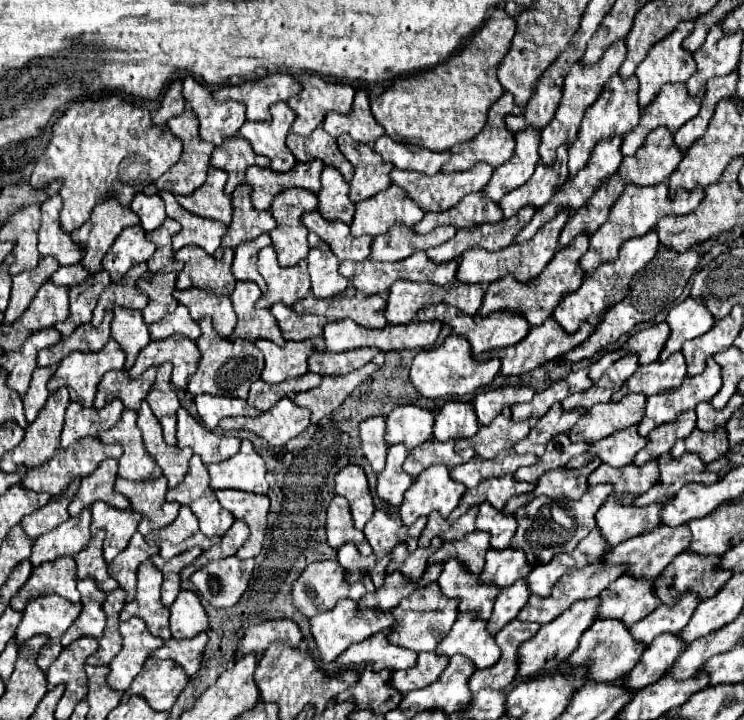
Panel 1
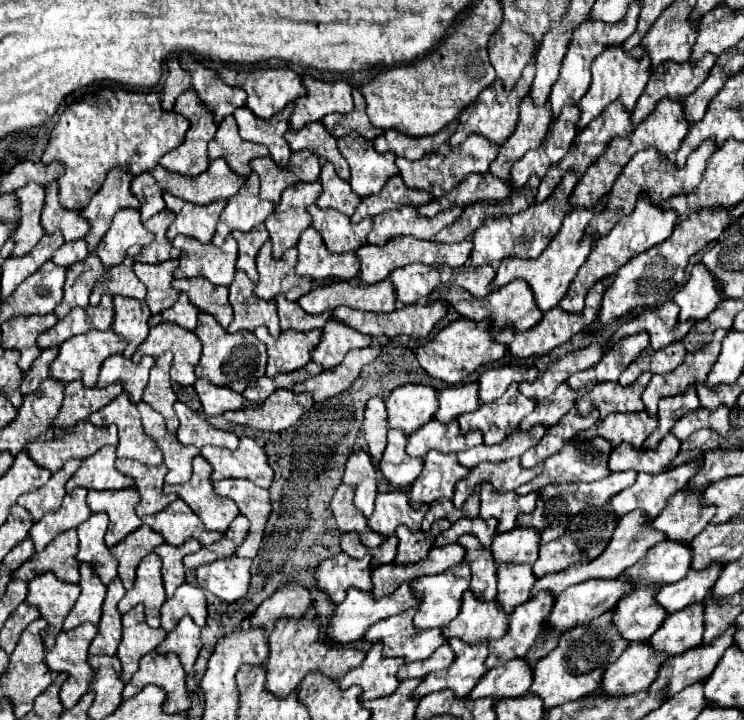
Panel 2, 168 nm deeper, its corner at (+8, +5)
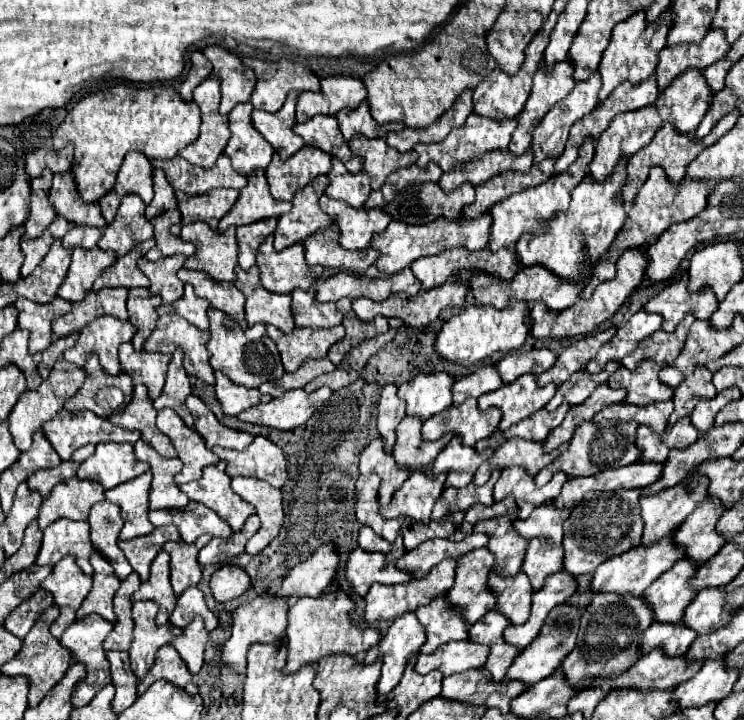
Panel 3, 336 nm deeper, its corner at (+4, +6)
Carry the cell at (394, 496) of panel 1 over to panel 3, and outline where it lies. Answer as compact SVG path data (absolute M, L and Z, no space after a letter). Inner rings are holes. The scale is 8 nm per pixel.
M404 418L396 430L396 446L394 446L394 458L400 466L408 470L420 470L426 468L430 462L436 460L440 450L450 442L454 434L444 434L444 438L436 442L424 442L420 438L422 422L420 418Z

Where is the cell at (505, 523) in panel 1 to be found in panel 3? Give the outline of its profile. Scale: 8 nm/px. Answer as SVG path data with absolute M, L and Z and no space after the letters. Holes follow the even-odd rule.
M504 468L500 480L494 486L494 500L504 500L506 496L514 496L518 510L520 510L520 518L528 518L530 512L540 506L544 500L554 498L560 494L562 484L568 480L568 476L564 472L556 472L554 478L538 488L534 484L534 478L530 474L526 474L524 468Z

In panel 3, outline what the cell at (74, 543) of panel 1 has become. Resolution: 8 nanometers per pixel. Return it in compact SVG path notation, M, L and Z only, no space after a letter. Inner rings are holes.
M70 478L68 482L60 482L60 486L52 488L52 494L44 498L38 524L40 530L44 530L50 522L58 518L70 518L70 520L86 520L90 514L90 508L96 502L104 500L104 488L96 486L96 482Z

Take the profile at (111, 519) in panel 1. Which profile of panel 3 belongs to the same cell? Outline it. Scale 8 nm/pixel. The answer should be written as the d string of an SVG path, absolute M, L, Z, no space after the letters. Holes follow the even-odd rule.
M144 472L132 482L120 484L112 490L106 490L106 500L118 504L122 508L124 528L120 532L120 540L132 540L136 536L150 534L154 528L148 520L148 488L152 482L152 472Z

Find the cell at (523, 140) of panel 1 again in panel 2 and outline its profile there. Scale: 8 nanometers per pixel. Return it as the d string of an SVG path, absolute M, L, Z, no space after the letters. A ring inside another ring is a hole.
M524 97L520 103L520 121L512 137L500 147L496 159L492 161L490 173L498 179L508 181L512 165L524 157L526 151L540 147L544 135L548 133L548 125L552 121L552 115L548 111L548 103L542 107L536 107L530 97Z

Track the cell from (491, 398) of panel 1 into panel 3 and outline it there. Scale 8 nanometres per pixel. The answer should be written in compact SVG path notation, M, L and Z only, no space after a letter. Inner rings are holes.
M534 348L528 352L510 352L498 362L498 372L504 380L504 384L514 382L518 376L532 372L532 374L542 374L548 368L552 368L556 362L556 356L548 348Z

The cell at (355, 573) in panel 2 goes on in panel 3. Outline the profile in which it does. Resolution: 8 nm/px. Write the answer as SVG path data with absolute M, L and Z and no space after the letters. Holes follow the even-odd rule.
M352 550L348 564L346 564L346 578L352 582L354 592L364 596L368 594L370 586L380 584L404 584L412 580L412 574L402 572L396 568L394 562L386 564L384 554L380 552L366 552L366 550Z

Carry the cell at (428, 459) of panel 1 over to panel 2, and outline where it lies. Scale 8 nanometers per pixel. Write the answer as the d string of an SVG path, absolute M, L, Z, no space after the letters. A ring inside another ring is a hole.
M430 419L424 427L420 427L408 437L406 453L410 457L424 457L432 449L440 453L458 453L480 443L482 443L482 435L478 431L470 433L468 437L462 435L458 421L444 425L444 423L438 423L436 419Z

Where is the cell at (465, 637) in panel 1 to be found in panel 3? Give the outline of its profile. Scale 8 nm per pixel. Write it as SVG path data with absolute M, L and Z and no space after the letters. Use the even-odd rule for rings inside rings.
M524 572L516 576L500 576L490 574L490 588L498 594L496 610L500 610L512 624L524 624L530 614L530 598L532 598L532 584Z

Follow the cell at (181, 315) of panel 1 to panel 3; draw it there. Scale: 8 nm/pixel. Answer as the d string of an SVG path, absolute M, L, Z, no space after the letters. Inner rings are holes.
M186 284L184 296L180 300L176 300L174 304L170 304L170 310L180 314L182 318L186 318L196 328L208 330L208 316L206 316L208 306L210 306L210 302L204 300L204 298L198 298L194 294L194 288L190 284Z

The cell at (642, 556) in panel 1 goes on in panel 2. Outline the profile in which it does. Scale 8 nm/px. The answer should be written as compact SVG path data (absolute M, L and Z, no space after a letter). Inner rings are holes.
M678 491L664 513L648 523L648 527L662 531L666 539L678 543L690 543L714 517L714 509L702 509L700 499L704 491Z

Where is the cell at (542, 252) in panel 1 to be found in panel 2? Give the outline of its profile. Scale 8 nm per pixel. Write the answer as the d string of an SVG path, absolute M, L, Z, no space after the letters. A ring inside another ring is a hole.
M568 173L564 175L560 187L556 187L554 195L550 195L544 203L534 203L526 211L516 213L512 217L496 217L496 219L486 219L482 227L472 235L472 255L470 255L470 265L472 267L482 267L482 265L492 265L494 269L500 265L502 259L508 257L518 257L518 259L536 259L540 253L548 247L552 237L558 233L564 215L568 213L568 197L572 195L572 189L576 185L576 175Z

